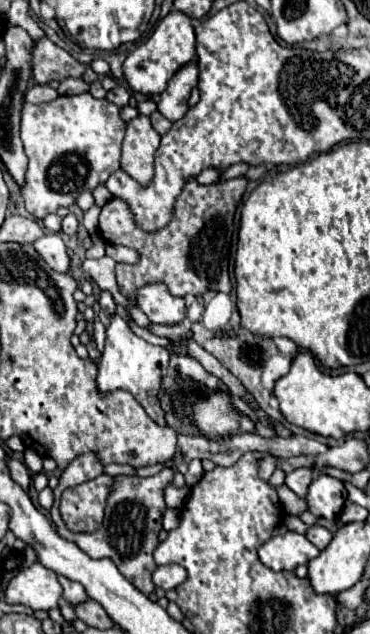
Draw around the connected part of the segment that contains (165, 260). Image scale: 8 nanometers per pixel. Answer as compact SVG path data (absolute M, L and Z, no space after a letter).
M245 176L213 182L213 184L199 184L197 178L189 178L183 186L179 198L173 206L171 222L155 232L145 232L131 214L131 206L121 198L111 198L99 216L99 236L107 244L121 244L129 246L139 252L137 264L119 264L117 266L117 284L119 292L135 302L135 290L139 286L151 282L163 282L173 296L201 296L207 290L215 292L231 292L231 280L227 270L227 256L233 236L233 216L235 210L247 190L249 180Z

